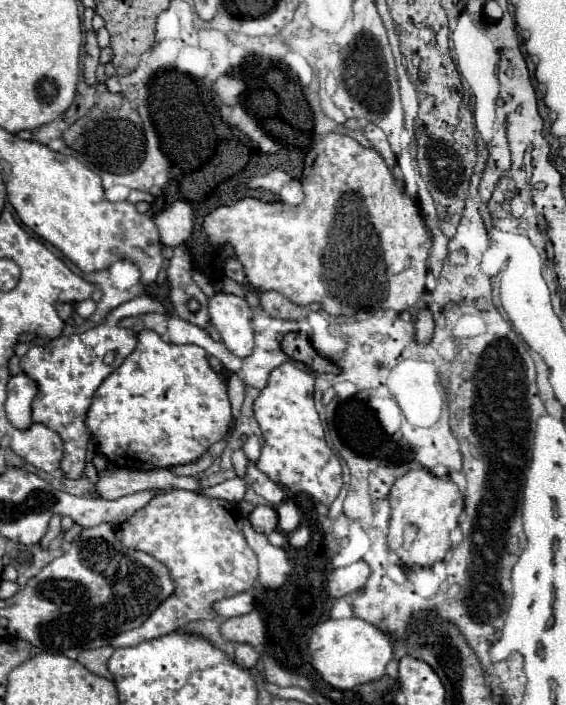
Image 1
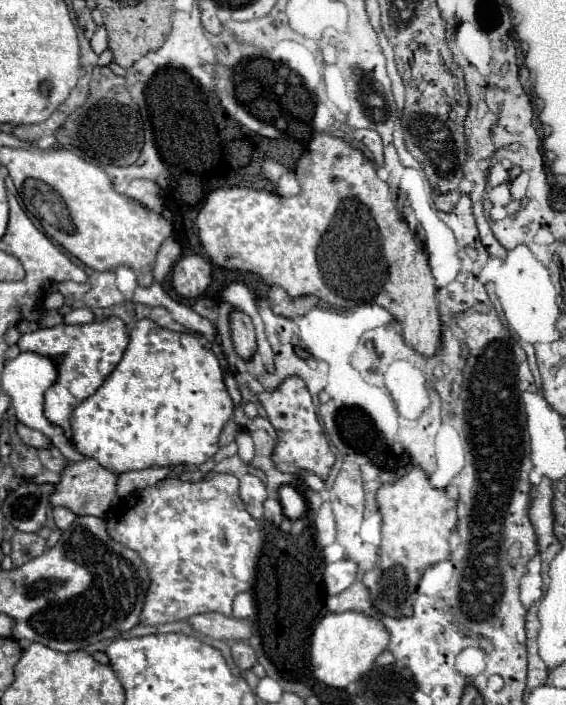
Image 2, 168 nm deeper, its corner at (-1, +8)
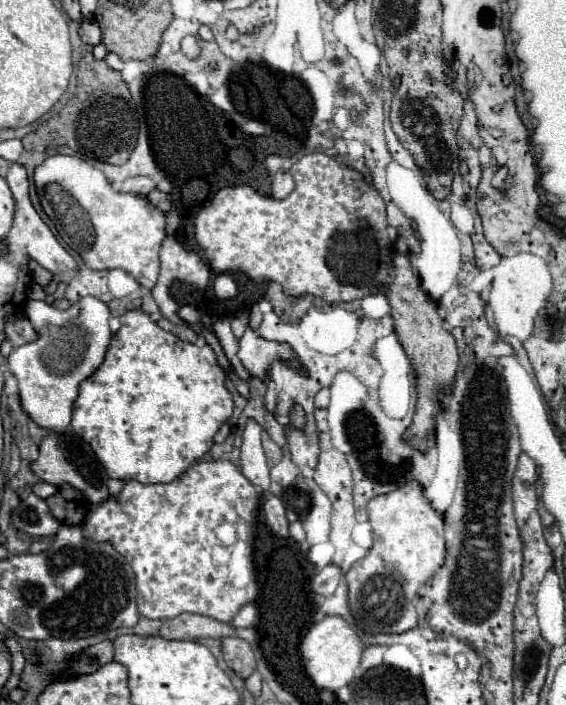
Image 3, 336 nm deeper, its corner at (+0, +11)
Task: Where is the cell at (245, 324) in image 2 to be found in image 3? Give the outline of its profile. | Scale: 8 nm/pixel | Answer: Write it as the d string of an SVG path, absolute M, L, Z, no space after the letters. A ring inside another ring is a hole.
M251 327L245 329L245 335L239 339L239 359L245 369L255 377L265 377L271 369L273 359L295 359L293 351L287 345L279 345L267 341L263 337L255 337Z

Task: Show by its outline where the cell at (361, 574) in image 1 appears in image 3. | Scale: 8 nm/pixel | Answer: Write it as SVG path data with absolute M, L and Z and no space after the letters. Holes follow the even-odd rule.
M327 565L321 573L317 573L317 575L311 579L313 591L315 591L317 595L329 597L329 595L335 593L341 577L343 577L343 571L341 571L337 565Z

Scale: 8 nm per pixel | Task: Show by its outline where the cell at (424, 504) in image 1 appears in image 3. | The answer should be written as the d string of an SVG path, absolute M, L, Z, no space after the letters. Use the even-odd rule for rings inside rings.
M409 481L403 487L377 495L367 505L369 521L373 527L373 547L369 555L357 561L345 575L349 583L349 605L357 619L357 625L367 633L403 633L417 625L415 601L417 589L429 581L429 577L445 561L445 537L443 537L443 517L431 507L431 501L423 495L419 481Z

